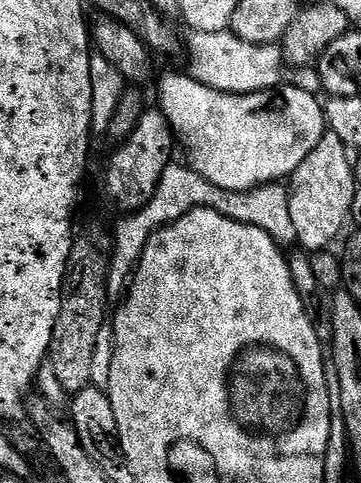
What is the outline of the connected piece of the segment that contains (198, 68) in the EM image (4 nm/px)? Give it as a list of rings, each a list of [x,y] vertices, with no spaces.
[[[194,31],[188,32],[188,37],[185,37],[185,49],[189,54],[191,52],[191,69],[189,68],[189,76],[197,79],[201,83],[205,83],[205,87],[213,87],[222,93],[260,93],[262,89],[278,89],[280,85],[284,84],[285,77],[283,77],[283,69],[285,70],[285,62],[283,59],[283,50],[278,44],[274,45],[254,45],[253,43],[245,43],[245,39],[241,39],[237,34],[224,31],[222,33],[196,33]]]

